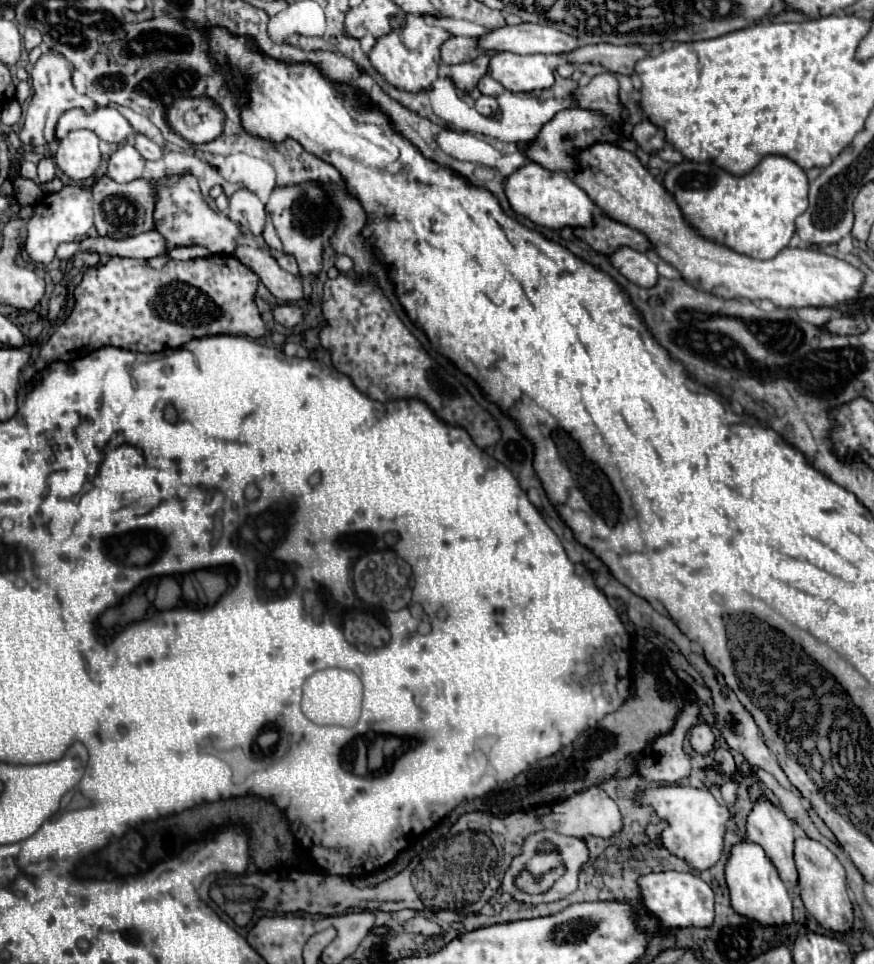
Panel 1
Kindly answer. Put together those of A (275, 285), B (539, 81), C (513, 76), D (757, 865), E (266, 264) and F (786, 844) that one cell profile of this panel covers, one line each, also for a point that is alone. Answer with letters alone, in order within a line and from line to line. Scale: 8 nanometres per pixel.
A E
B C
D
F

